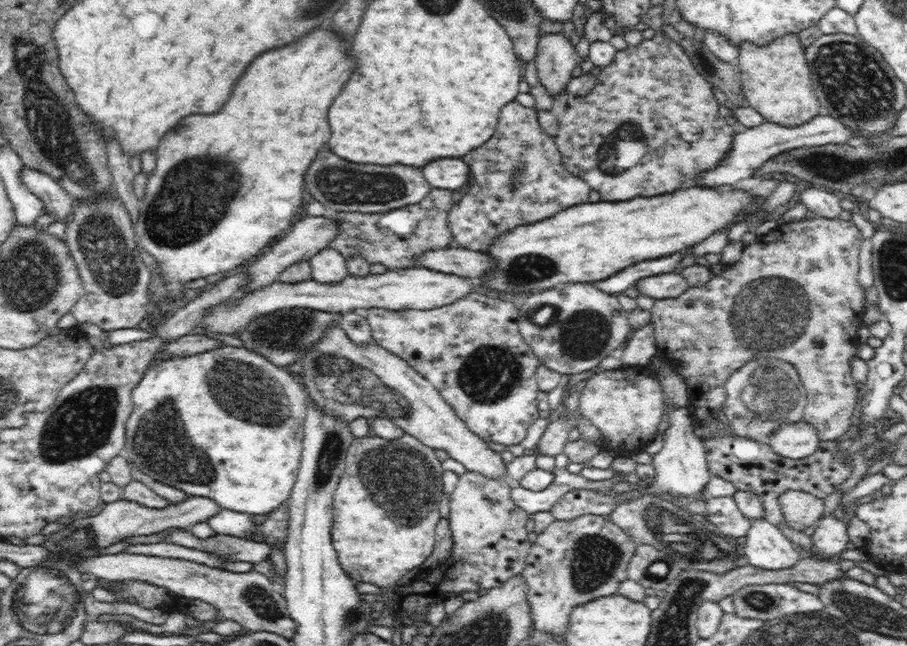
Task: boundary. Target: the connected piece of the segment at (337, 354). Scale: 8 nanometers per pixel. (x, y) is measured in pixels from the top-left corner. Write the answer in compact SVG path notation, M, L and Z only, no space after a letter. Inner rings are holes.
M339 325L330 326L324 332L324 336L314 346L308 348L307 353L300 358L300 363L303 366L303 374L299 375L298 379L307 388L308 398L322 411L330 411L334 417L340 417L342 421L348 421L348 424L359 416L368 420L376 416L391 419L405 434L416 438L424 446L446 450L449 457L463 464L467 471L483 474L492 480L505 478L507 464L500 457L500 453L490 450L490 446L480 438L480 435L468 429L429 380L418 374L403 358L388 352L375 342L354 344Z

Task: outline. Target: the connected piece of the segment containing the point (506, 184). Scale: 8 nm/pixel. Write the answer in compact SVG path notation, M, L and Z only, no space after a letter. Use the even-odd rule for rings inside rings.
M516 100L502 108L500 122L492 140L480 146L476 152L466 154L464 162L468 162L471 178L467 181L467 186L462 188L462 200L454 203L453 208L448 211L447 220L453 241L472 251L484 253L493 246L497 237L518 226L532 225L552 218L572 206L588 203L592 191L587 182L575 178L565 168L554 138L544 132L537 119L536 109L523 106Z

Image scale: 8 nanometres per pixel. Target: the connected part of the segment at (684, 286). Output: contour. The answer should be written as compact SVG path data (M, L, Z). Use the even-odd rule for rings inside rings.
M662 273L656 276L642 278L632 286L639 288L640 295L646 295L656 300L677 298L688 290L688 281L680 273Z

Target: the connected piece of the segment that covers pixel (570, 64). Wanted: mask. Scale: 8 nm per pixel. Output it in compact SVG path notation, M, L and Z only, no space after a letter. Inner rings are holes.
M548 33L539 40L535 56L537 75L552 97L564 92L573 68L579 64L574 47L562 33Z

